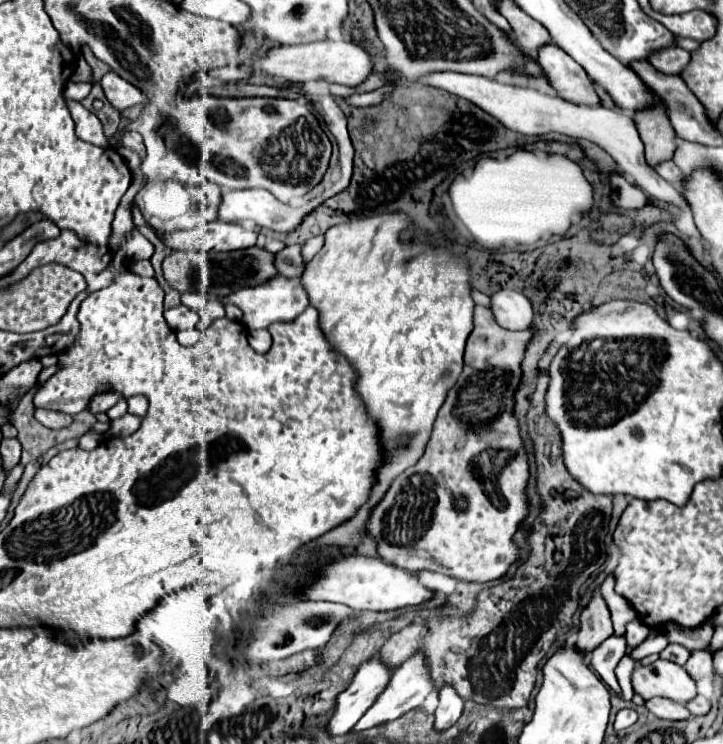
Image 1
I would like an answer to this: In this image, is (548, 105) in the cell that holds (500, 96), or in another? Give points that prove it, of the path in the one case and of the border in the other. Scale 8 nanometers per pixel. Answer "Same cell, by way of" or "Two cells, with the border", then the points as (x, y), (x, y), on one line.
Same cell, by way of (524, 98)

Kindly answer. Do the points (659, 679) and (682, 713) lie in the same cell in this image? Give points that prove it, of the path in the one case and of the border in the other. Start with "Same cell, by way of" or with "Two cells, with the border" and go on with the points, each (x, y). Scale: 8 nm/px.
Two cells, with the border (645, 703), (647, 701), (650, 701), (652, 698), (660, 697), (673, 700), (677, 703), (681, 703), (681, 705), (686, 705)

